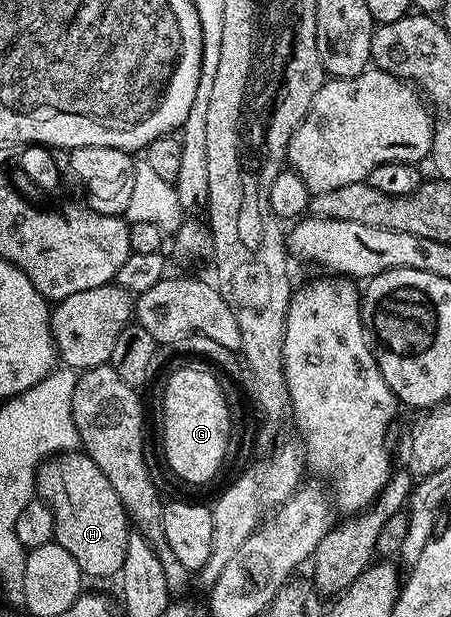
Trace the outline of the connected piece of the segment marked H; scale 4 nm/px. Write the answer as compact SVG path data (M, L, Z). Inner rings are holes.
M64 452L47 459L35 473L35 493L53 512L55 521L55 537L53 541L61 544L73 560L81 567L84 575L91 578L111 578L122 571L125 564L125 548L127 537L133 533L125 508L121 504L121 496L113 492L113 484L105 480L105 472L93 464L93 460L85 452Z

